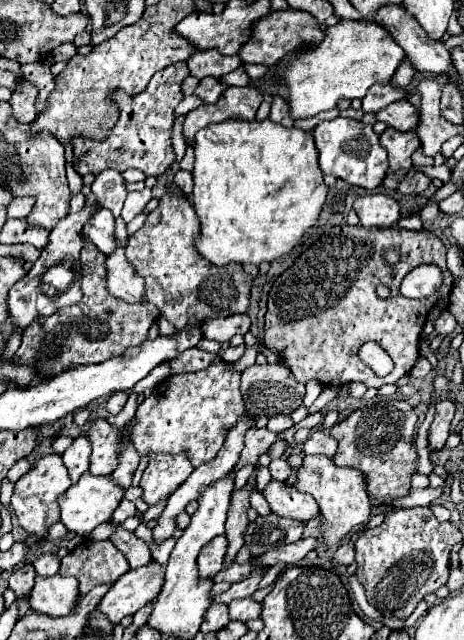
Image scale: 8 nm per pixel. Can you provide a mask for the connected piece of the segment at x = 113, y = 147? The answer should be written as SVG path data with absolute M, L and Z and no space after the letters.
M175 63L153 75L147 91L137 95L135 99L127 99L125 95L117 97L121 119L119 125L111 129L111 135L103 139L103 143L87 143L87 139L75 139L75 153L81 153L83 159L75 163L75 171L79 175L99 175L105 169L115 169L119 173L127 169L139 169L145 175L161 175L175 161L175 151L171 145L171 125L175 121L175 107L183 99L181 83L189 75L185 63Z

